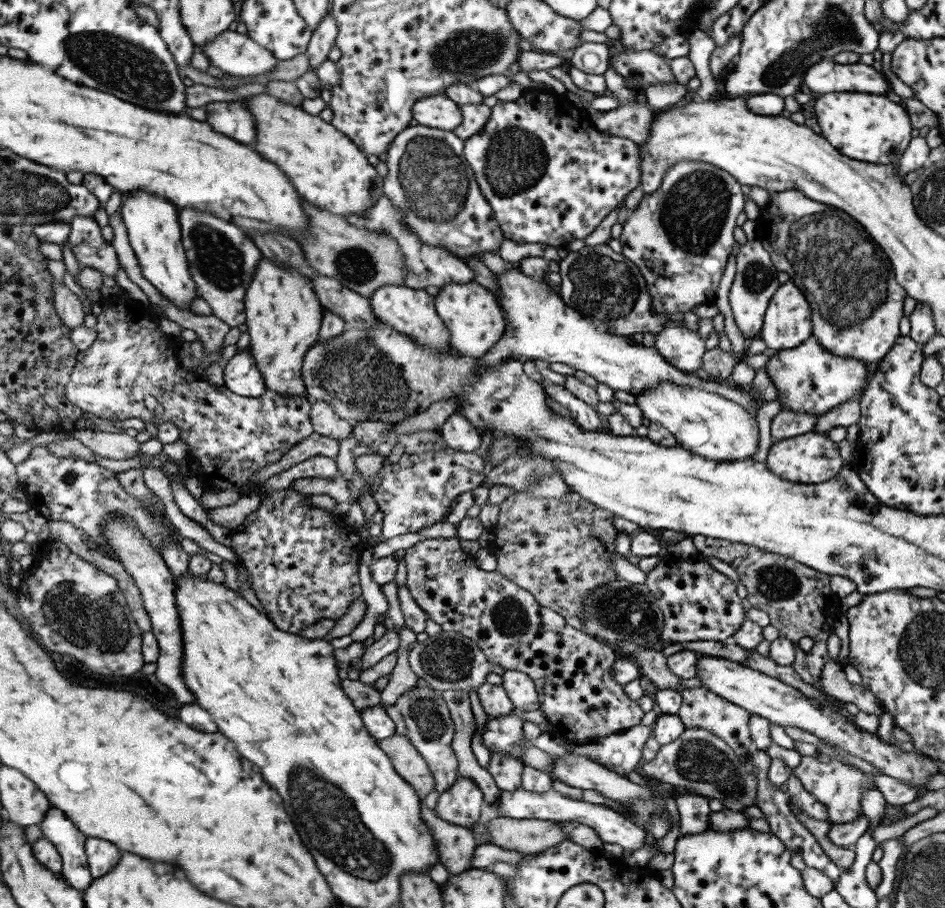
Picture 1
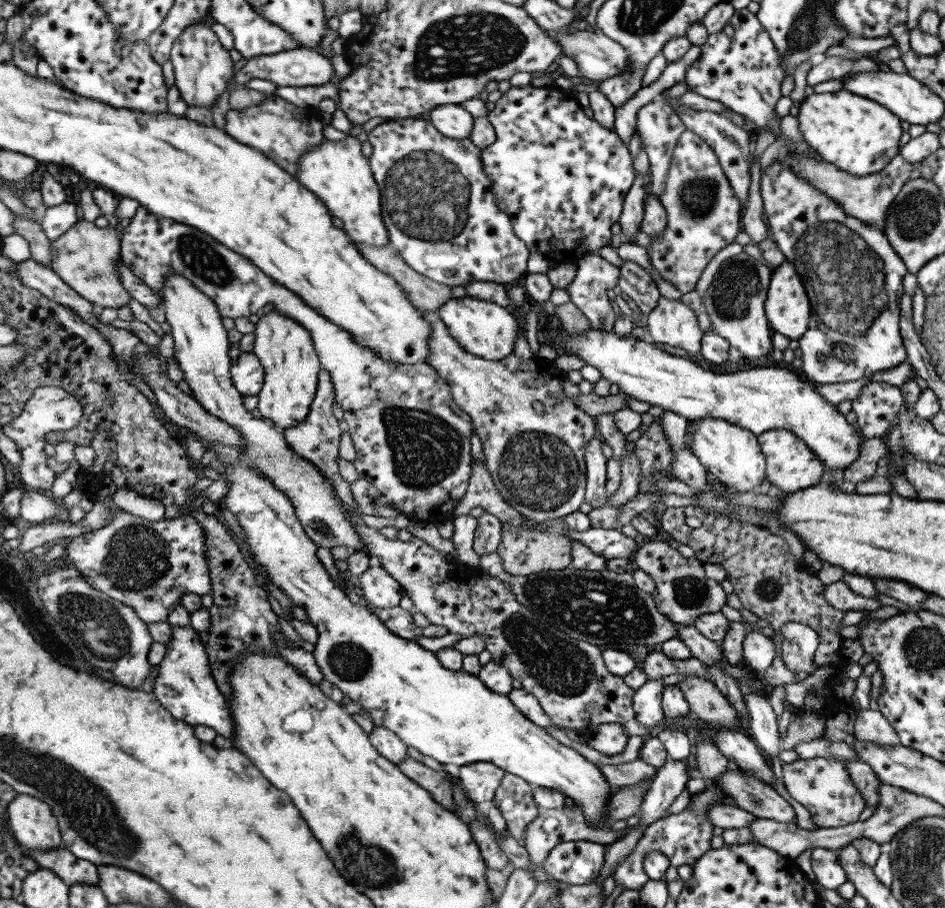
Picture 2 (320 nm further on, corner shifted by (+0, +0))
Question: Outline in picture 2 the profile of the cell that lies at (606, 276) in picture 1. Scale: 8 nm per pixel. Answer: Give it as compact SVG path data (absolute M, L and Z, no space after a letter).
M589 254L583 256L576 265L575 275L571 284L565 287L571 301L589 320L590 328L595 330L611 331L615 322L615 312L611 308L607 290L617 286L619 268L609 264L604 258Z

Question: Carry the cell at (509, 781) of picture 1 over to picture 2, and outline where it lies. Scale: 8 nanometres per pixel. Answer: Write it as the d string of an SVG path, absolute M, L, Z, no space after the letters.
M504 773L491 800L505 820L506 831L521 845L526 837L525 827L541 811L534 803L532 787L517 775Z

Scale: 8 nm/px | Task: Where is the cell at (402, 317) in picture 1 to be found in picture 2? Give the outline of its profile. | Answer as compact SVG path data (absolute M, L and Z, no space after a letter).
M418 309L434 328L429 339L429 364L451 386L454 403L474 419L475 434L484 454L483 463L497 493L511 508L535 522L551 521L577 512L584 502L584 446L596 436L597 426L594 417L581 410L573 398L563 395L566 372L539 357L521 359L511 355L501 360L475 357L451 338L446 322L437 311Z

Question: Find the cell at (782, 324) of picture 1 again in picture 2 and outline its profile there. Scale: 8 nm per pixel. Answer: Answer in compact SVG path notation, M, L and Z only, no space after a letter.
M784 260L774 268L771 271L767 289L763 311L771 332L778 332L789 341L799 341L802 334L807 330L813 308L803 286L801 286L801 280L799 280L793 264L789 264L789 261Z

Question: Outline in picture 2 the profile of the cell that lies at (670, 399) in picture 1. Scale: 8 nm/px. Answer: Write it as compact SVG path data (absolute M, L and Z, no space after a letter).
M696 418L692 421L696 424L692 430L691 452L715 482L725 487L735 487L737 493L749 492L761 484L764 456L755 434L716 418Z

